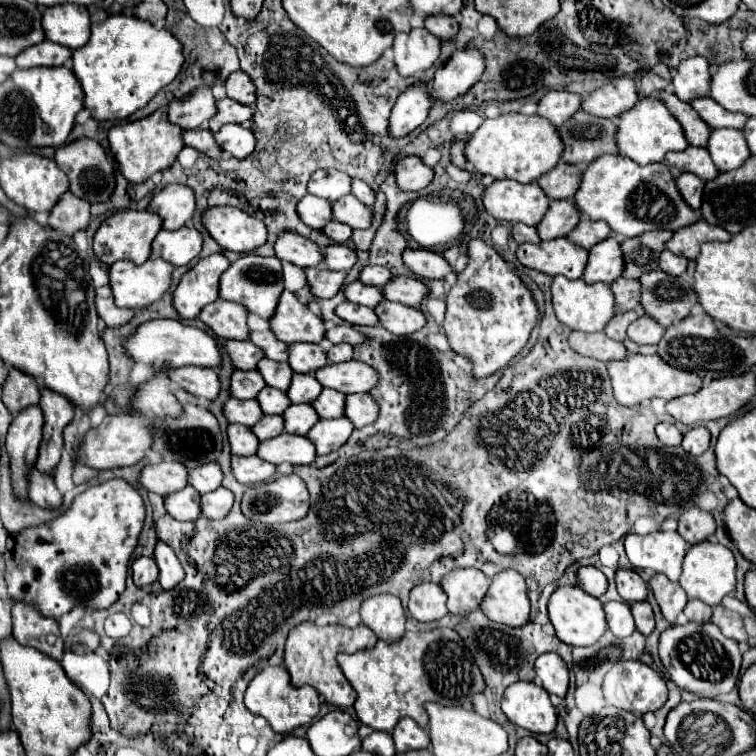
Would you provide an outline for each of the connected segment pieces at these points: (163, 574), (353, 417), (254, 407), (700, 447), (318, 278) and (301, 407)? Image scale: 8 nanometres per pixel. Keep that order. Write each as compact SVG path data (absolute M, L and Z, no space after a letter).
M161 540L155 546L155 562L159 566L159 584L163 590L173 590L185 578L185 570L175 552Z
M347 396L347 418L355 424L355 428L369 426L377 420L379 408L373 396Z
M229 398L223 412L225 412L227 422L237 422L245 426L255 426L263 418L263 410L259 408L259 402L255 398L251 400Z
M695 426L691 428L685 436L683 436L683 448L693 454L693 456L701 456L707 448L709 448L709 440L711 440L711 434L705 426Z
M307 268L307 280L311 286L311 292L317 298L333 298L345 280L345 272L333 272L327 268Z
M291 404L287 412L283 412L285 432L289 434L307 434L319 420L315 408L311 404Z

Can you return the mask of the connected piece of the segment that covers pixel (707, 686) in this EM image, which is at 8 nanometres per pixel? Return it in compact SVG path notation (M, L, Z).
M689 622L683 626L667 628L659 640L659 658L667 672L671 674L671 680L681 690L695 692L703 698L715 698L719 694L731 692L737 684L741 668L741 652L737 642L725 638L713 622L707 624Z

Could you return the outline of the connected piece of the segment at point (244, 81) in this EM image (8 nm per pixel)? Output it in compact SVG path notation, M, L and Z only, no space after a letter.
M237 70L233 72L229 78L227 78L227 96L233 98L235 102L241 102L241 104L255 104L257 100L257 94L255 94L255 84L251 80L249 74L245 74L243 70Z

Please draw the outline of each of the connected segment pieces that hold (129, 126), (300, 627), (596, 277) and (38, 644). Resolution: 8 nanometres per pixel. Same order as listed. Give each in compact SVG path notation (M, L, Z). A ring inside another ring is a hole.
M157 110L151 116L135 120L135 122L123 122L123 124L113 126L109 130L109 144L111 144L111 152L115 160L121 166L123 176L131 182L145 182L155 172L167 170L175 162L179 150L185 146L183 130L171 124L163 110Z
M311 620L297 624L285 642L285 668L291 674L291 684L293 686L305 686L311 684L329 704L335 706L351 706L355 702L355 690L351 688L351 684L347 682L347 678L343 676L335 656L339 652L357 652L357 650L365 650L365 648L373 648L377 642L375 632L371 632L371 628L367 628L365 624L359 624L355 628L347 628L341 624L327 624L327 626L319 626Z
M607 238L595 248L589 250L589 262L583 274L583 280L587 282L605 282L611 284L625 272L625 262L623 262L623 250L621 242L617 238Z
M13 600L13 638L25 646L33 646L43 654L61 660L63 656L63 636L59 632L57 620L43 616L35 604L23 600Z

